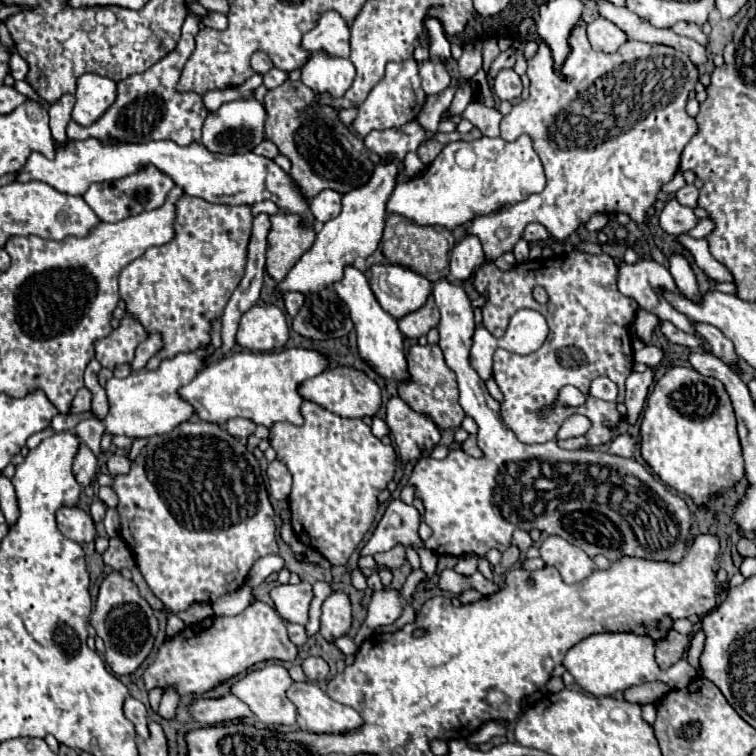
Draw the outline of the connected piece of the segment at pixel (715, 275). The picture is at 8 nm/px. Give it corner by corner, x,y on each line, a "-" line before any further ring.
679,234
679,236
677,236
677,242
679,242
685,250
691,252
695,264
697,264
709,278
719,280
719,282
731,282
731,272
727,272
727,268
725,268
723,264
719,264
719,262
711,256
705,240
695,240
695,238
691,238
689,234

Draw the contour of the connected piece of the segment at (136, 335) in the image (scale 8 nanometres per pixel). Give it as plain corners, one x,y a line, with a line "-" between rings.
125,314
117,330
113,330
103,340
95,342
97,360
101,362
103,368
109,368
109,370
113,370
117,364
131,362
137,344
143,342
145,338
147,338
147,332
143,332
143,326

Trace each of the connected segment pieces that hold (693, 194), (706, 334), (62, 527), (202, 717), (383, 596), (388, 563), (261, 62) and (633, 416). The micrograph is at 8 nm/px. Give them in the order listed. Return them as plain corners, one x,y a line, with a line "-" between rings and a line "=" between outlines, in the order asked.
693,184
683,186
683,188
675,194
675,198
677,198
683,206
689,206
689,208
695,208
695,206
697,206
697,196
699,196
699,190
697,190
=
695,324
695,332
699,332
703,338
707,338
707,342
711,344
711,352
721,358
723,362
731,365
737,363
738,356
733,348
733,343
715,326
707,326
707,324
=
63,506
55,514
57,528
63,536
75,542
93,542
95,540
95,524
89,514
85,514
77,506
=
229,694
225,698
217,698
217,700
199,698
197,702
191,704
191,714
203,726
217,726
217,724
227,722
227,720
253,718
253,712
249,710
249,706
243,704
233,694
=
379,590
379,592
375,592
371,596
371,602
369,602
367,620
363,622
357,636
353,638
355,644
359,646
365,638
369,638
377,626
393,624
399,618
399,614
401,614
401,594
397,590
=
395,544
391,550
375,554
373,558
375,558
377,566
387,568
387,570
395,570
395,568
403,566
403,562
405,562
405,548
403,548
403,544
=
255,52
255,56
251,58
251,68
257,72
257,74
267,74
271,68
273,68
273,64
271,64
271,58
265,54
265,52
=
647,368
645,372
631,372
629,374
627,394
625,394
625,406
627,406
625,418
629,424
633,424
639,418
639,412
643,410
651,382
653,382
653,370
651,368

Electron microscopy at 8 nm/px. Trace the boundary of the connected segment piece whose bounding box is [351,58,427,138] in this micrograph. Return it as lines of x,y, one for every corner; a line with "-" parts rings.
409,58
403,62
389,62
385,68
383,80
369,92
367,100
359,104
357,116
353,120
353,130
363,138
371,130
387,130
387,128
399,128
411,120
415,120
427,100
427,94
421,88
419,78
419,64

